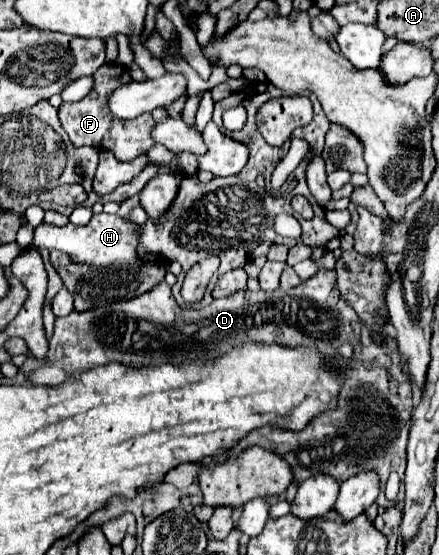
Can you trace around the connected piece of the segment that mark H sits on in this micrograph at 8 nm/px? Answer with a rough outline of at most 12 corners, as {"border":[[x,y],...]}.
{"border":[[93,214],[87,226],[39,224],[33,246],[77,264],[143,266],[137,222]]}

